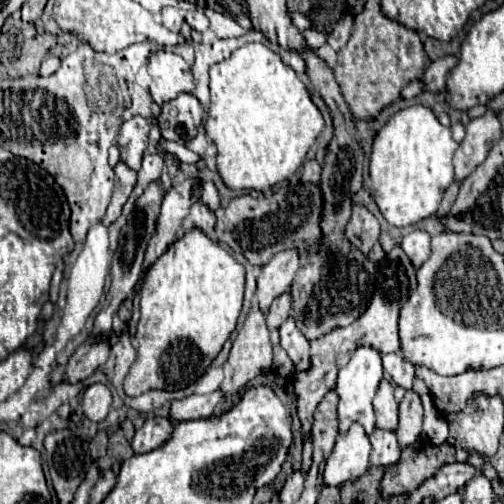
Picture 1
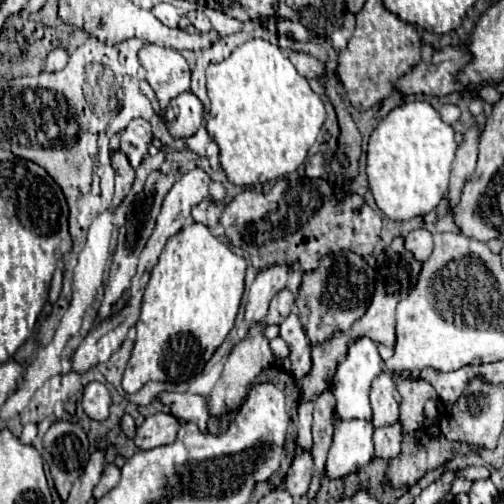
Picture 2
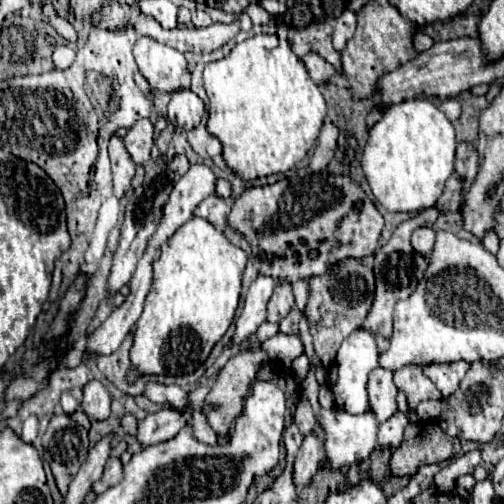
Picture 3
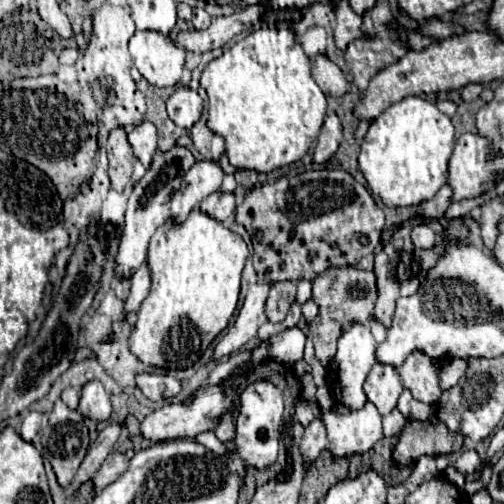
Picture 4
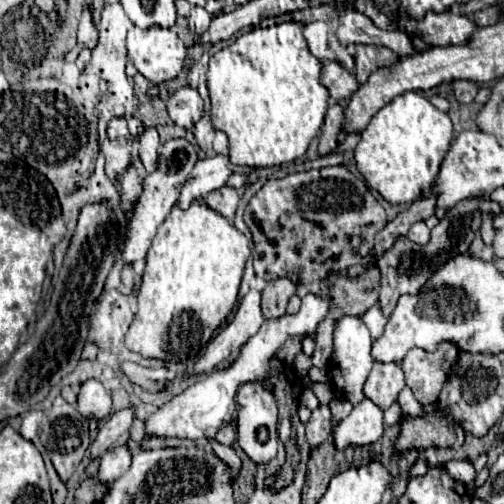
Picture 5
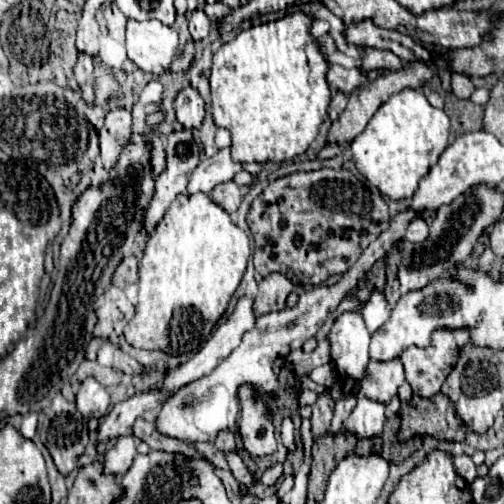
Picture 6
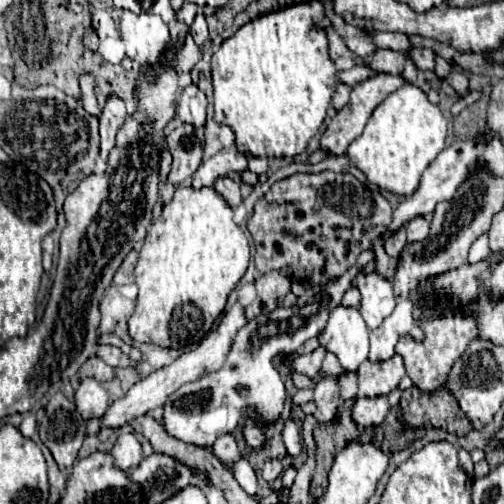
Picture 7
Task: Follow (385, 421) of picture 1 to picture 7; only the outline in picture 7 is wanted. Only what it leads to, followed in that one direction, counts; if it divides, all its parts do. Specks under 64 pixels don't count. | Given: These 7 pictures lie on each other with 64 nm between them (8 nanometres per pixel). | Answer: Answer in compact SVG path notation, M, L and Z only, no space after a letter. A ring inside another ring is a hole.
M398 354L384 362L366 360L358 368L358 396L386 396L404 378L404 362Z

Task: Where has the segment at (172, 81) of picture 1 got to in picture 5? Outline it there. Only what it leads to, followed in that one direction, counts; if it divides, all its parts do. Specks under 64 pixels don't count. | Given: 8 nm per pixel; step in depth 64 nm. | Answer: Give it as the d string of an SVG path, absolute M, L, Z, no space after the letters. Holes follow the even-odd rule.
M132 28L128 32L128 56L138 72L152 84L174 80L186 58L186 46L174 30Z

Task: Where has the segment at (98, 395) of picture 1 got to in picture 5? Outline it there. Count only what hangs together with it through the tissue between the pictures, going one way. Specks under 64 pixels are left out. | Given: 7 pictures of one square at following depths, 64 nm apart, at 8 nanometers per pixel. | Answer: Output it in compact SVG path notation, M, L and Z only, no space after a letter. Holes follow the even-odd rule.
M86 380L78 394L78 412L84 418L108 418L112 412L110 392L106 392L106 388L98 380Z

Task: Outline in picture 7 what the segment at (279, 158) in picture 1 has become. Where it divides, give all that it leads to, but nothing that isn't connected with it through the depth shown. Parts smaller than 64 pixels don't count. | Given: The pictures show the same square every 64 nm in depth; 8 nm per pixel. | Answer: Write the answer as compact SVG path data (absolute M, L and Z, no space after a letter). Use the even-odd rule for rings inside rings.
M322 2L298 4L276 14L262 16L242 26L232 38L224 40L212 56L214 84L214 120L234 130L236 148L252 156L290 158L302 154L310 138L322 126L332 94L336 90L336 68L328 56L326 32L318 30L318 20L324 18Z

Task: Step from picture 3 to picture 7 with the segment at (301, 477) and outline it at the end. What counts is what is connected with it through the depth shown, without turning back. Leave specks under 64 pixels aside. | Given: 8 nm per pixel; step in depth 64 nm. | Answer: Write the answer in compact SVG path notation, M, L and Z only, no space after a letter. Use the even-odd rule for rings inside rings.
M324 378L322 382L318 382L316 388L314 388L314 402L316 402L314 418L320 424L328 424L334 418L334 414L338 410L338 404L340 404L338 380Z

